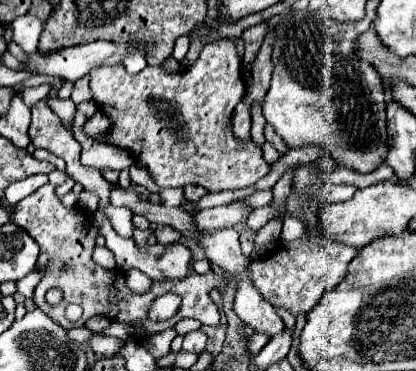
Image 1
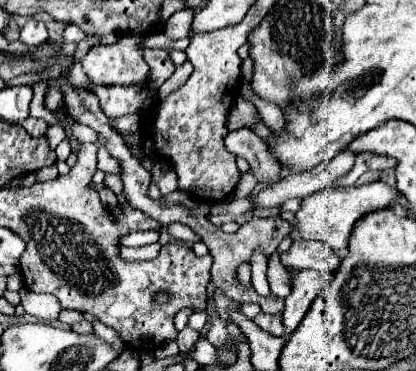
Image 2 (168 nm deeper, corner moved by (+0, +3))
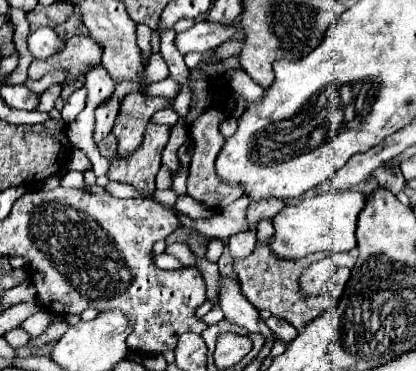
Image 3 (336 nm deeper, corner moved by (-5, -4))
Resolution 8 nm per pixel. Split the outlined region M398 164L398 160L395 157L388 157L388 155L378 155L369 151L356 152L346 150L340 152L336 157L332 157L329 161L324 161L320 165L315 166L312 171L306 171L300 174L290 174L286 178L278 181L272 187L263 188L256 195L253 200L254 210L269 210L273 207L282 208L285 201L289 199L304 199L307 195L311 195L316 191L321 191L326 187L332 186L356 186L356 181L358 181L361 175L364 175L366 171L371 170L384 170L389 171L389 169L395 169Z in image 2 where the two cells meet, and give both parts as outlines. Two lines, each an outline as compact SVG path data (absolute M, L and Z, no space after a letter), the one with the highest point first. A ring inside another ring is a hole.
M346 150L329 161L315 166L312 171L290 174L272 187L263 188L253 200L254 210L282 208L289 199L304 199L316 191L335 186L335 182L353 170L358 152Z
M369 151L360 152L356 157L356 163L353 170L351 170L347 176L341 177L335 182L335 186L356 186L361 175L364 175L366 171L371 170L384 170L395 169L398 164L398 160L395 157L388 157L388 155L378 155Z

